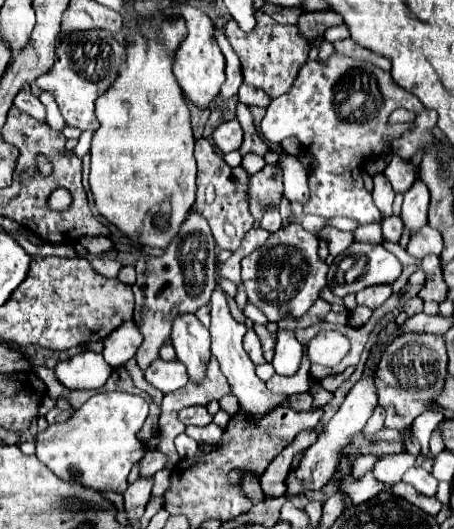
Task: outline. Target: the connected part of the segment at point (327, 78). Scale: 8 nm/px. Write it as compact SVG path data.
M339 51L327 61L307 59L289 93L273 99L261 121L261 133L269 141L279 143L295 135L313 157L315 169L311 169L309 175L309 201L303 207L305 213L327 219L353 217L361 225L381 219L371 195L363 189L361 173L369 157L379 157L385 149L391 149L395 139L415 127L415 123L389 125L389 115L399 107L413 109L415 113L425 109L413 93L397 87L391 73L377 65L341 55Z

